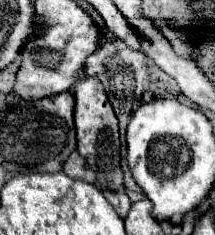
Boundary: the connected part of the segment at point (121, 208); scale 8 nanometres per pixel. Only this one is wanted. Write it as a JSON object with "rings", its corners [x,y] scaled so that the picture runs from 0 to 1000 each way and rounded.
{"rings":[[[553,813],[553,821],[488,821],[488,838],[498,838],[498,855],[526,872],[526,889],[544,898],[544,915],[553,915],[563,932],[581,932],[591,906],[600,906],[600,881],[609,881],[600,838],[591,838],[572,813]]]}

